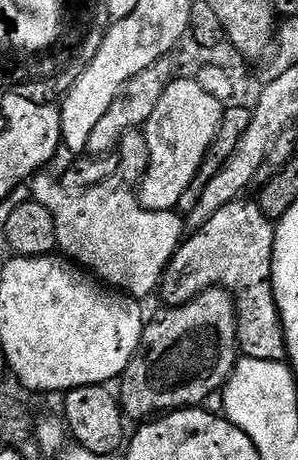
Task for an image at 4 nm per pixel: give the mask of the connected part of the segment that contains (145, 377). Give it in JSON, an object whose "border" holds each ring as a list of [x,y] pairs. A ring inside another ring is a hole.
{"border":[[[209,289],[186,305],[166,307],[163,310],[151,325],[149,322],[143,328],[142,343],[134,353],[133,361],[120,378],[120,386],[122,385],[120,404],[123,414],[130,419],[149,418],[165,410],[166,401],[173,399],[174,393],[170,389],[154,389],[150,394],[138,393],[138,389],[144,388],[149,383],[150,373],[166,373],[173,367],[174,361],[170,357],[190,357],[190,365],[186,361],[180,362],[179,371],[186,373],[191,369],[192,372],[198,373],[200,380],[210,381],[211,390],[218,391],[225,386],[226,380],[232,375],[234,364],[240,356],[238,311],[234,308],[233,297],[226,290]]]}

